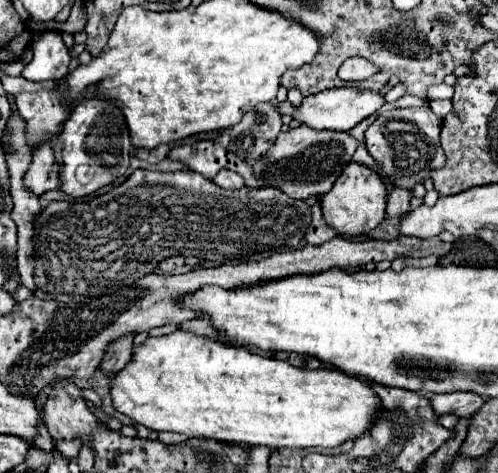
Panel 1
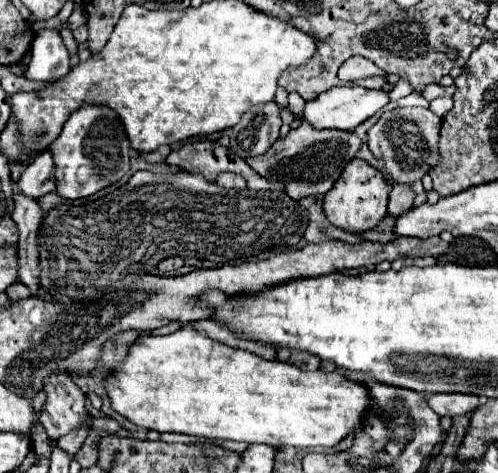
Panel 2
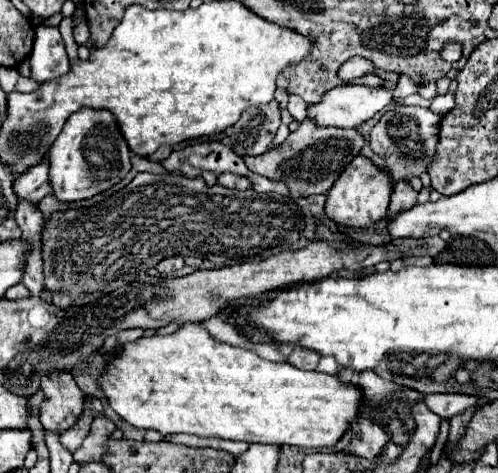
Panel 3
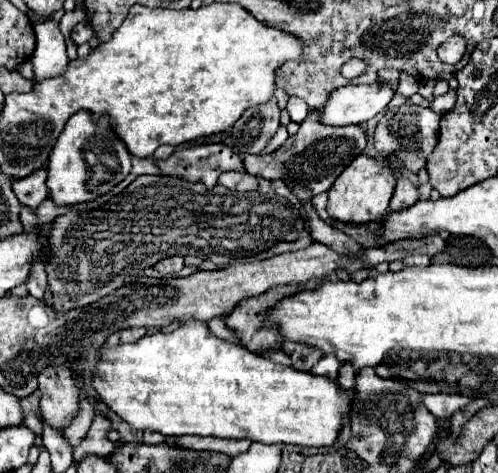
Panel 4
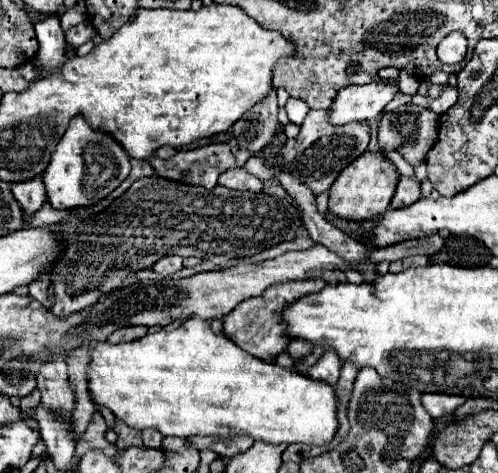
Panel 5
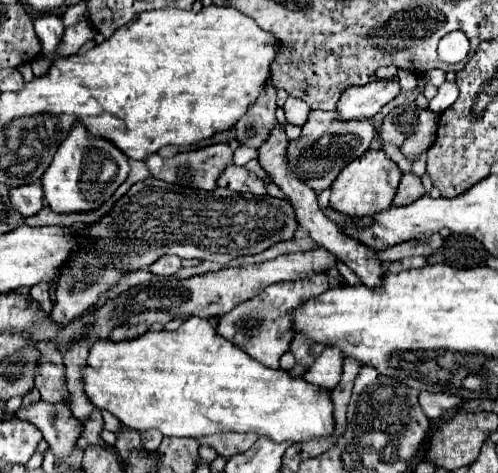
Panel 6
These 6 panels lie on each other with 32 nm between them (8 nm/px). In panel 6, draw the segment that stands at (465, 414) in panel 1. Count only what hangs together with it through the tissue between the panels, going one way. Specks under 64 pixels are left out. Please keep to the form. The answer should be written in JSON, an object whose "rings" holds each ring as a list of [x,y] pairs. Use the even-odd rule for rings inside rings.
{"rings":[[[420,392],[420,406],[424,414],[432,420],[442,418],[444,412],[454,410],[456,406],[462,404],[462,398],[448,396],[448,394],[432,394],[432,392]]]}

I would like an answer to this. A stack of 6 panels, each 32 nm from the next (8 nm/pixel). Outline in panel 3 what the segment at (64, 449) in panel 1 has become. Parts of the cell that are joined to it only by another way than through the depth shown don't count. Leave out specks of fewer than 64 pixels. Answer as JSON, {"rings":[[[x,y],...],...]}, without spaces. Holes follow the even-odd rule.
{"rings":[[[86,404],[86,406],[84,406],[84,414],[82,414],[80,420],[76,422],[76,426],[70,428],[70,430],[66,430],[66,432],[60,436],[60,442],[62,442],[66,448],[70,448],[70,452],[76,452],[76,450],[80,448],[80,444],[84,442],[84,438],[88,436],[92,418],[94,418],[94,412],[92,412],[92,408]]]}

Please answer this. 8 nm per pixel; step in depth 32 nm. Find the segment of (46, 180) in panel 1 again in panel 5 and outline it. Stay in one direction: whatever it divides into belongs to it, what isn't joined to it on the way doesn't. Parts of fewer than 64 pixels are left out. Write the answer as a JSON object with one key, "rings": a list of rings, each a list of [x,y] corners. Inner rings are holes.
{"rings":[[[42,174],[36,176],[36,180],[26,180],[24,184],[12,184],[12,194],[24,212],[34,214],[46,200]]]}

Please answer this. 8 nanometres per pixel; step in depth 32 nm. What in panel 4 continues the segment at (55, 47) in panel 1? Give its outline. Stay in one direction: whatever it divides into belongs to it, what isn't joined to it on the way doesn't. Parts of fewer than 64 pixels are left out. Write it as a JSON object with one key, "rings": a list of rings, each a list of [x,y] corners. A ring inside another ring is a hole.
{"rings":[[[52,20],[38,22],[34,26],[36,30],[36,50],[30,58],[34,66],[34,80],[46,80],[60,76],[68,68],[68,56],[66,56],[66,44],[64,36],[58,30],[58,24]]]}

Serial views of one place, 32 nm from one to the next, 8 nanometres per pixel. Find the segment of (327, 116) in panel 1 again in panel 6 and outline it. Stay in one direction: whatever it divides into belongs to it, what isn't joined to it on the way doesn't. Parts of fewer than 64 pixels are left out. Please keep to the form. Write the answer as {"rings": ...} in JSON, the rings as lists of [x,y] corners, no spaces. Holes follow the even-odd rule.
{"rings":[[[372,80],[366,86],[352,86],[340,94],[336,102],[338,120],[358,120],[358,118],[374,118],[382,106],[394,100],[400,92],[396,80]]]}

